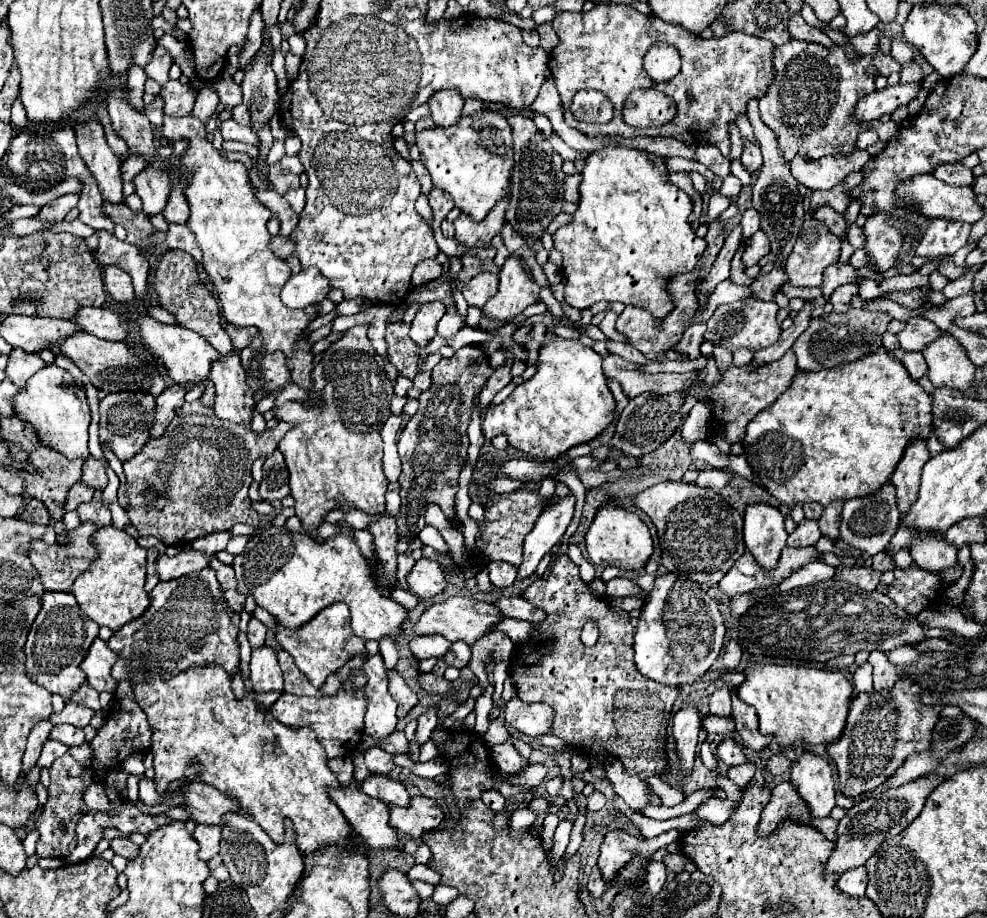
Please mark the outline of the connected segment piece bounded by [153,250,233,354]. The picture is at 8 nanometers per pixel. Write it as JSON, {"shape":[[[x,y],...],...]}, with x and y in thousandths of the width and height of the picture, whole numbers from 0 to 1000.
{"shape":[[[169,272],[165,277],[165,281],[157,294],[155,314],[157,314],[157,320],[161,322],[161,333],[165,338],[169,338],[171,342],[175,342],[181,355],[198,359],[200,364],[210,368],[210,373],[224,386],[236,383],[236,375],[234,375],[234,370],[232,370],[232,366],[224,353],[222,327],[210,314],[210,309],[206,309],[204,301],[202,301],[202,288],[189,275]]]}

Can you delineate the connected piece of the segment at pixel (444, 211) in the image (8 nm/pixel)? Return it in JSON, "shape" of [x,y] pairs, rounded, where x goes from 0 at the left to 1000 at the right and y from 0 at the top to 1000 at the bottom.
{"shape":[[[439,205],[435,209],[435,224],[439,229],[439,242],[437,242],[437,248],[439,253],[447,253],[445,244],[451,240],[451,235],[459,229],[459,222],[457,222],[457,216],[451,214],[447,207]]]}

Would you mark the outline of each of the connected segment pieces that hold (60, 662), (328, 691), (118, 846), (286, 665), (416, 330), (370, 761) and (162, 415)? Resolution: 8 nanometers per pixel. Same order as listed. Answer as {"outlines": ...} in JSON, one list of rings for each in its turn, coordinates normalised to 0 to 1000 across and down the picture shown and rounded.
{"outlines":[[[[56,660],[56,662],[42,662],[40,671],[35,673],[27,702],[25,702],[25,730],[27,736],[48,749],[52,756],[60,756],[70,763],[72,754],[86,743],[86,736],[80,728],[88,706],[96,697],[100,682],[84,671],[84,664],[78,660]]],[[[335,734],[330,740],[329,744],[324,748],[324,752],[328,757],[335,758],[339,756],[343,749],[347,749],[343,739],[341,739],[340,734]]],[[[119,913],[119,915],[112,915],[112,926],[117,930],[123,930],[127,935],[133,935],[141,926],[141,922],[137,922],[131,913]]],[[[283,708],[283,723],[287,730],[287,739],[289,739],[289,754],[301,756],[301,758],[325,758],[323,749],[319,749],[301,728],[301,723],[297,721],[297,717],[289,710]]],[[[449,329],[429,331],[416,351],[416,370],[420,370],[425,377],[429,377],[429,370],[433,370],[435,375],[441,366],[441,355],[449,342],[451,342]]],[[[376,813],[370,817],[370,832],[376,841],[382,841],[382,843],[392,843],[398,839],[398,824],[392,821],[390,817],[382,815],[382,813]]],[[[175,418],[159,431],[159,455],[157,455],[155,477],[163,475],[167,471],[169,462],[175,458],[179,447],[185,442],[185,438],[187,438],[185,431],[187,431],[187,423],[183,418]]]]}

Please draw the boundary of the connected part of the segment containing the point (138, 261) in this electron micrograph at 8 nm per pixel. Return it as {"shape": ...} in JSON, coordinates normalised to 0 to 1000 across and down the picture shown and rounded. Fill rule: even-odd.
{"shape":[[[96,253],[100,257],[100,268],[96,272],[96,283],[100,290],[121,290],[127,296],[133,298],[137,320],[141,325],[147,322],[149,316],[149,298],[151,298],[151,285],[149,281],[139,272],[139,268],[117,259],[112,253]]]}

